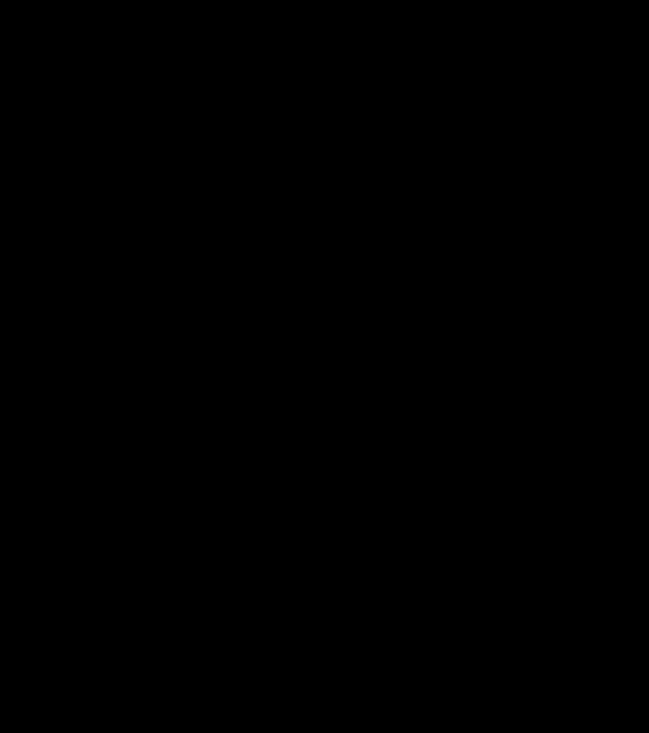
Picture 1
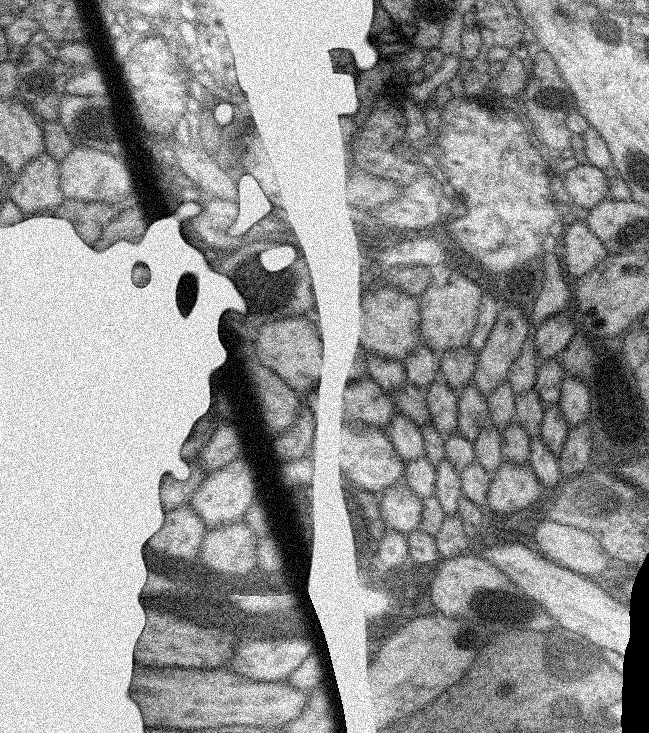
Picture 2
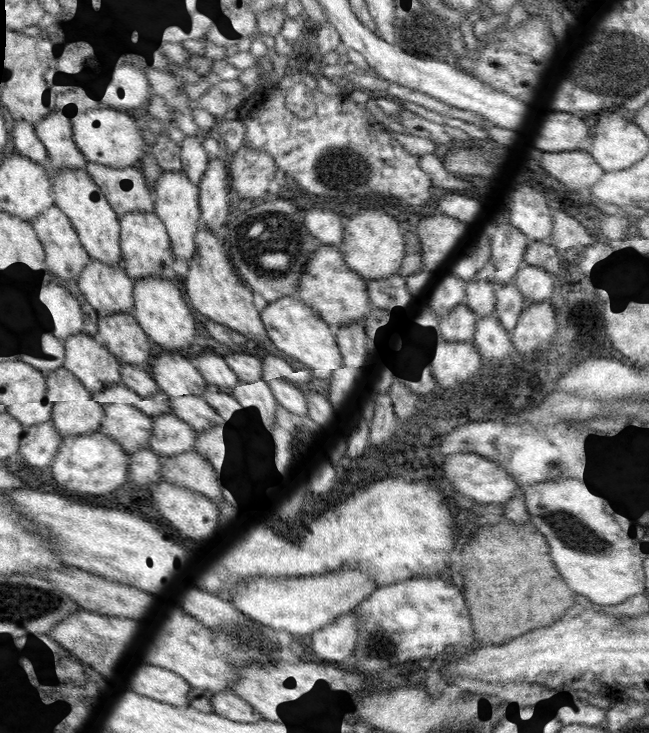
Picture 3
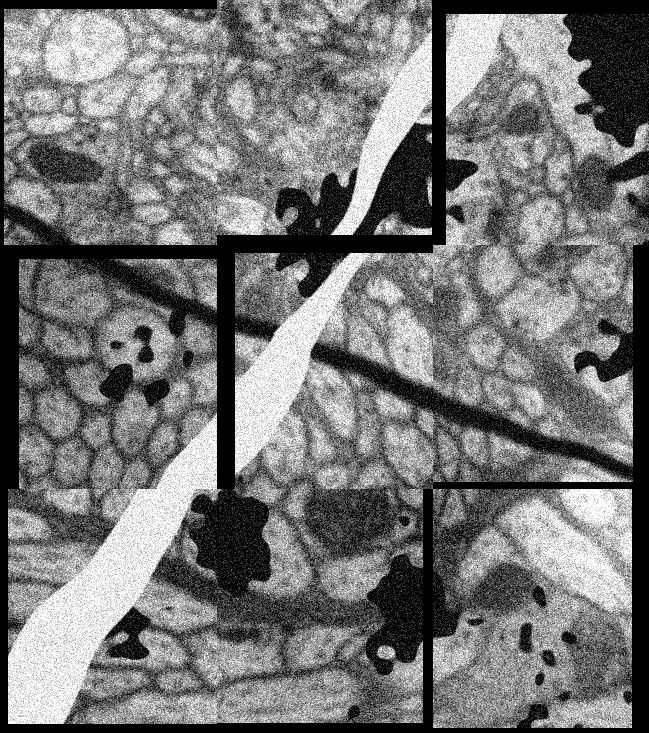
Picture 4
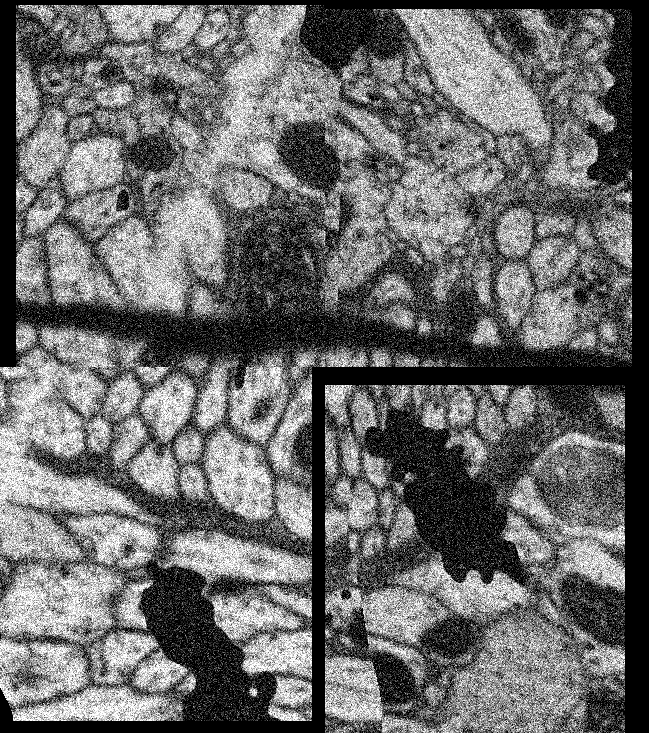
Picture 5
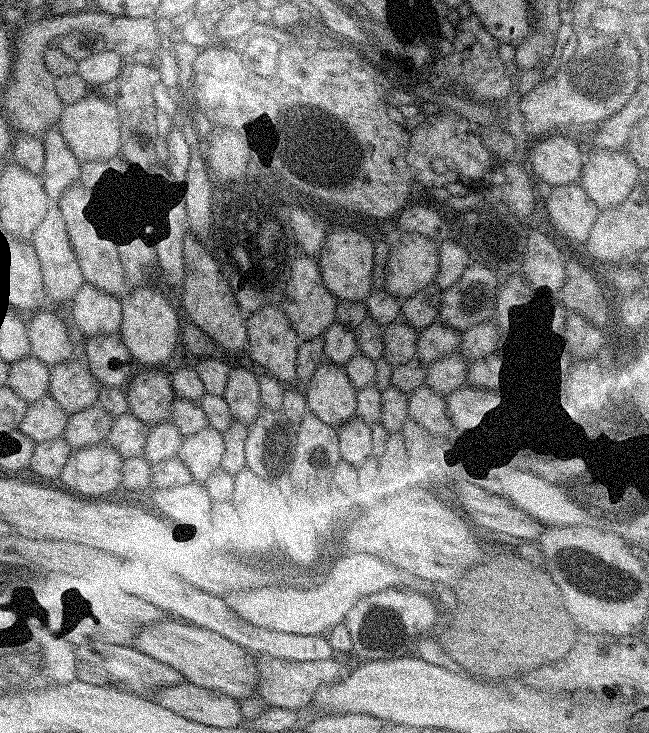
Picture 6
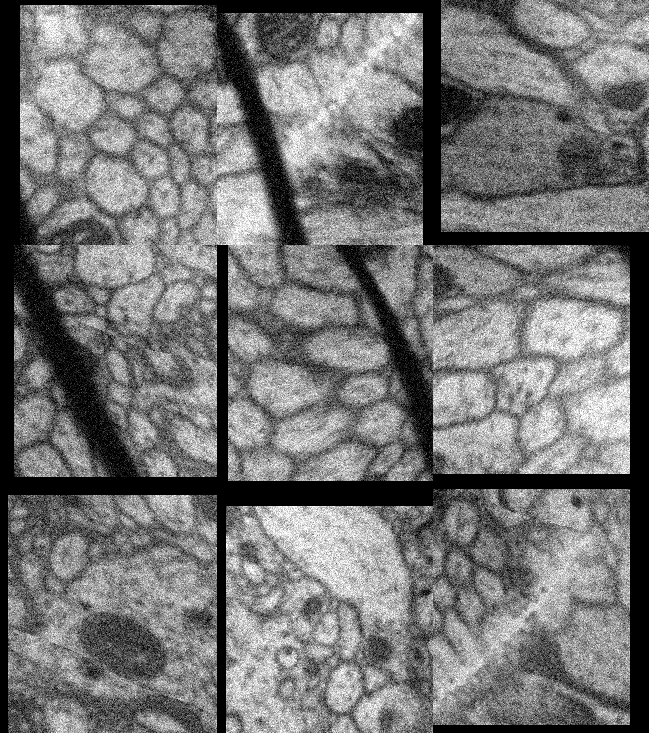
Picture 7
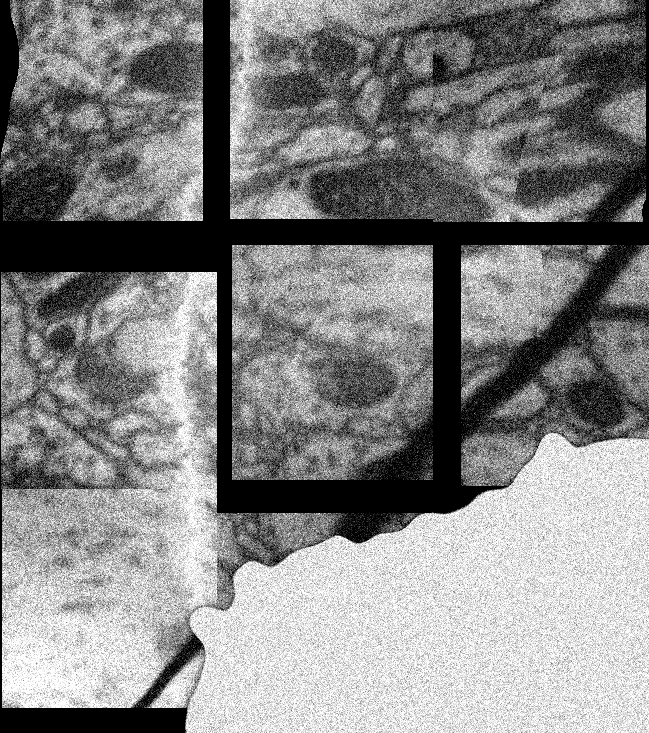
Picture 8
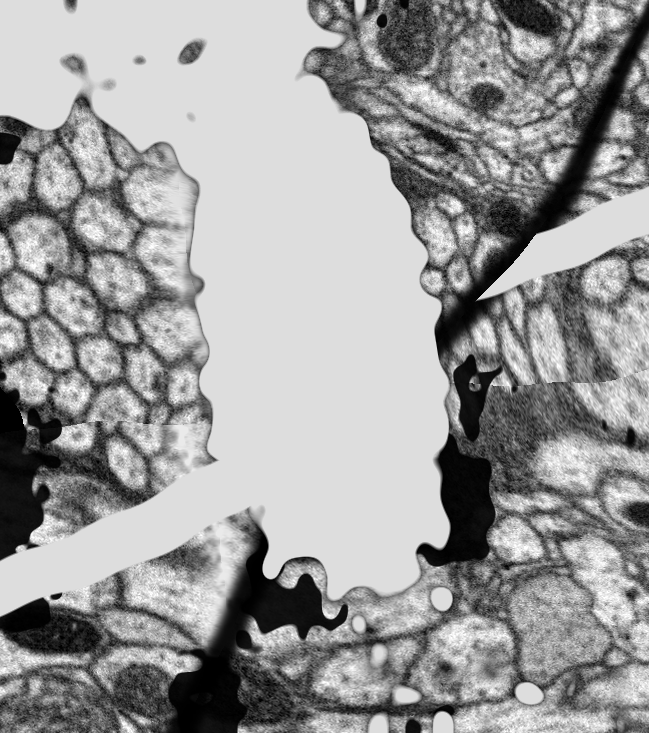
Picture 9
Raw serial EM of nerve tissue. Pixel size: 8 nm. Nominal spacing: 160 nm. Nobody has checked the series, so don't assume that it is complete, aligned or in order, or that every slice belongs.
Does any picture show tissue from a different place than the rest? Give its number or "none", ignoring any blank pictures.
8

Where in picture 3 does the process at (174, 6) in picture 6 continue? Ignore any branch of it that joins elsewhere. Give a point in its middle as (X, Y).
(240, 21)

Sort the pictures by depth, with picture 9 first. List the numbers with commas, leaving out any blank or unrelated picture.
9, 3, 6, 5, 7, 4, 2

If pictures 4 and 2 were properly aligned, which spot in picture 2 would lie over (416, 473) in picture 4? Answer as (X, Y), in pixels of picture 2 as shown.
(368, 462)

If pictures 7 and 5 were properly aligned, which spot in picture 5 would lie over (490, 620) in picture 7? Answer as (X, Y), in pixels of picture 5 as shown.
(516, 411)

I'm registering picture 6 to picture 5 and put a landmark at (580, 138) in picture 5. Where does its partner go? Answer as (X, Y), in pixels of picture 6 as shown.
(609, 56)

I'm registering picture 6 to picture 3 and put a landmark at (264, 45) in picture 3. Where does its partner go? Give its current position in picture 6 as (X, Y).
(216, 0)

